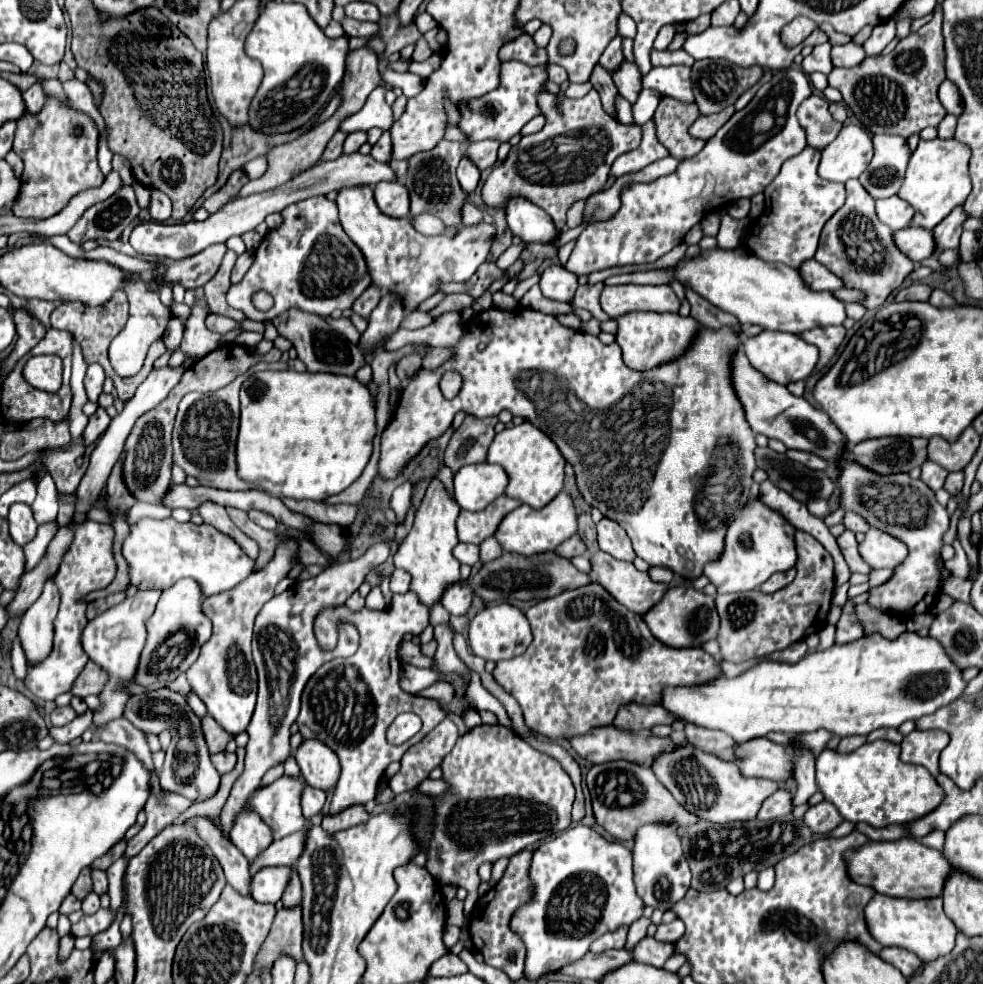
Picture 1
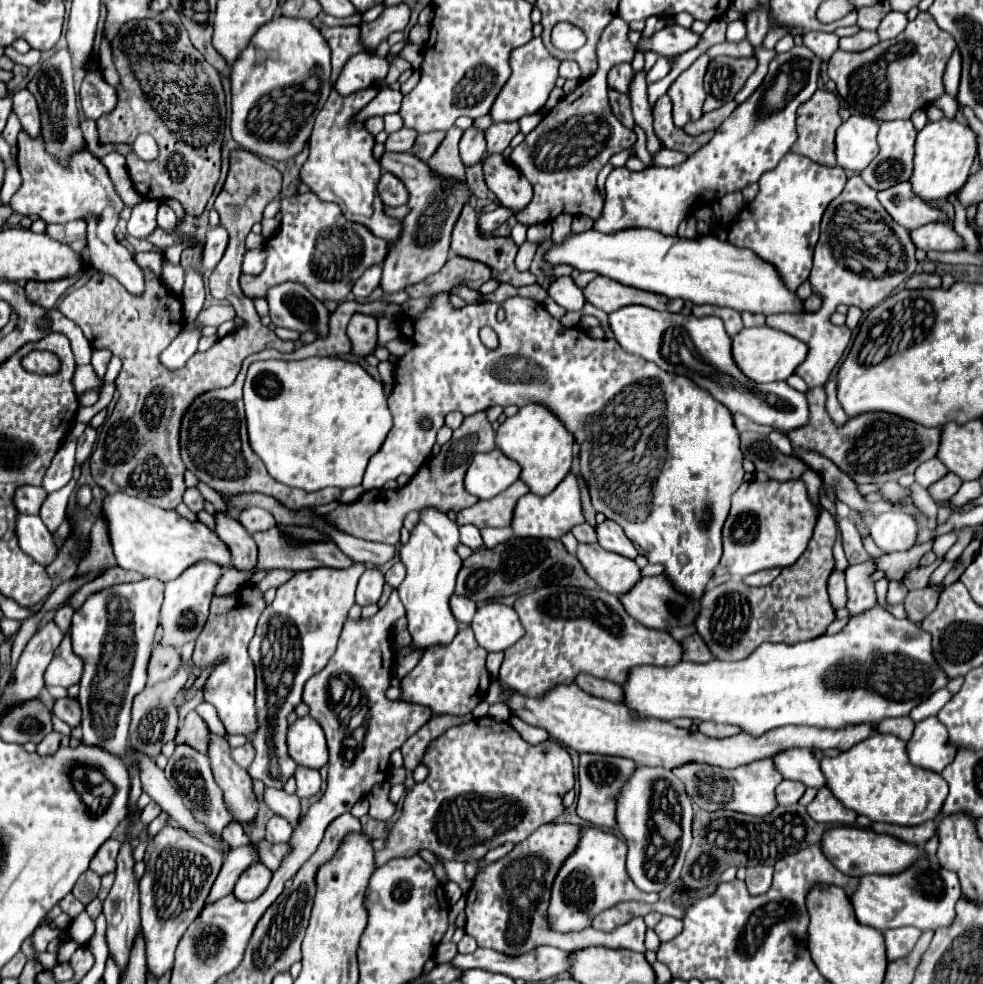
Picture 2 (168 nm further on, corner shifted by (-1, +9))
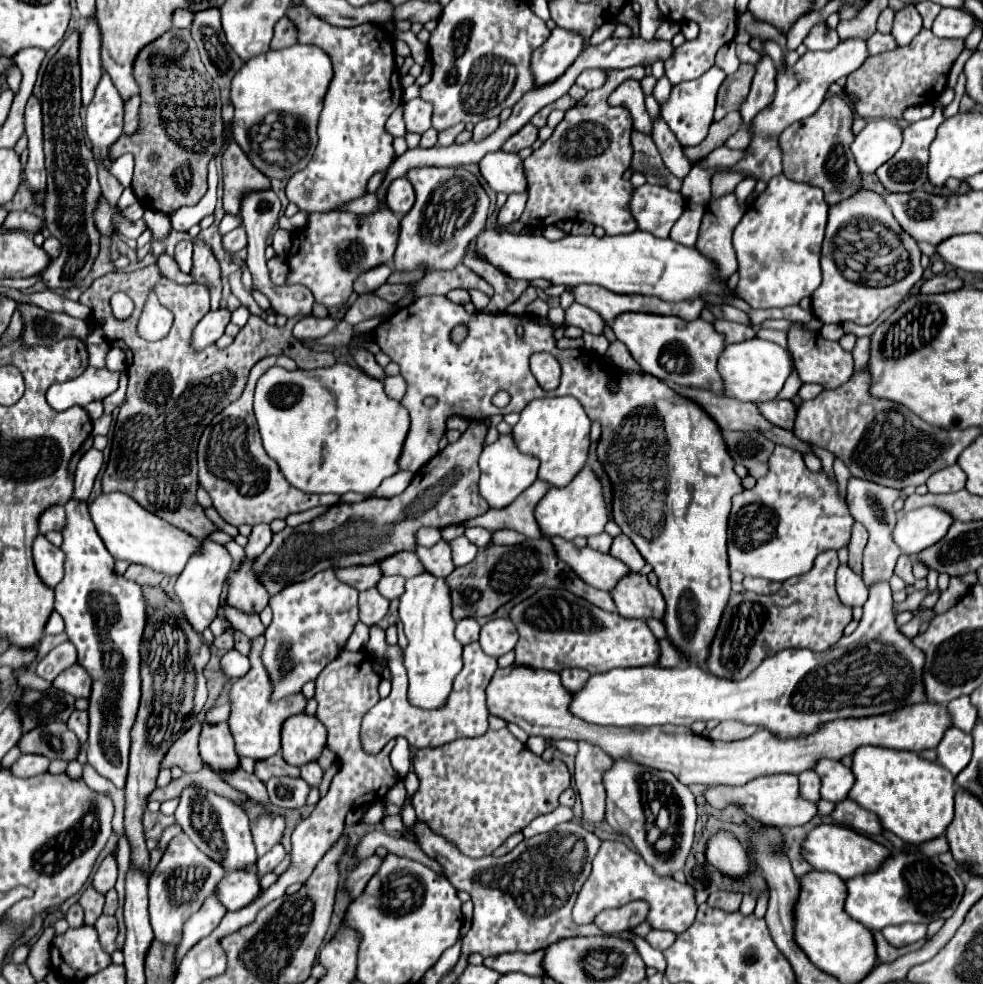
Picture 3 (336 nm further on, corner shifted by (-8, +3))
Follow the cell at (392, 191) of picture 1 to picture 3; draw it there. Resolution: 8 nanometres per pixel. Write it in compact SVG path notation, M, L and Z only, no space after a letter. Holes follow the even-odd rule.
M406 177L392 181L392 185L388 187L388 193L386 193L386 205L392 209L392 213L396 217L404 217L412 209L414 187Z

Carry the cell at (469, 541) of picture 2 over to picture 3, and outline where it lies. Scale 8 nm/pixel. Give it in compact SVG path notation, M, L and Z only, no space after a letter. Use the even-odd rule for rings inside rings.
M468 527L464 535L478 547L486 547L490 543L490 539L492 539L492 533L488 529L484 529L484 527Z

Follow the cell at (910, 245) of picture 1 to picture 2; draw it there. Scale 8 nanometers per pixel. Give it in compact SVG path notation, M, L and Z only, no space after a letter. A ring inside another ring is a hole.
M927 223L911 231L911 241L923 251L957 251L963 247L963 239L947 223Z

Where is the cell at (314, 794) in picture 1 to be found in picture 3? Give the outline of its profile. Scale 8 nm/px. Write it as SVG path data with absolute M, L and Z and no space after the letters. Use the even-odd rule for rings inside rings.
M316 761L302 765L300 771L302 771L302 779L304 779L310 787L318 787L318 785L320 785L320 781L322 781L322 769L320 769L320 765L318 765Z

